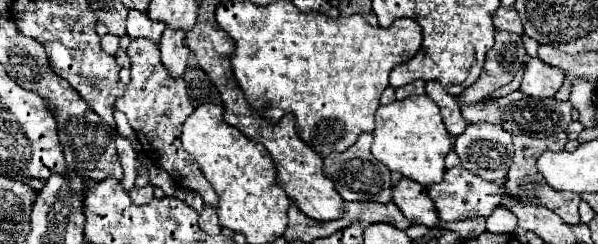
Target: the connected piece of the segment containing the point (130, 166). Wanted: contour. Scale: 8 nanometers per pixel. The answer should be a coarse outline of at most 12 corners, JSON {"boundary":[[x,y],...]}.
{"boundary":[[118,135],[118,157],[124,178],[120,184],[129,192],[136,180],[134,139]]}

